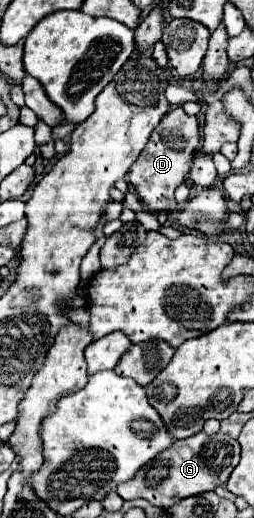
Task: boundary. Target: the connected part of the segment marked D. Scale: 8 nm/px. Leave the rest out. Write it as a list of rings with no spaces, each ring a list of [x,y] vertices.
[[[173,108],[163,116],[159,128],[155,128],[145,150],[139,154],[129,172],[129,182],[135,186],[141,202],[147,210],[171,212],[175,210],[175,188],[183,182],[191,168],[191,158],[199,148],[199,122],[195,116],[185,114],[183,108]]]

